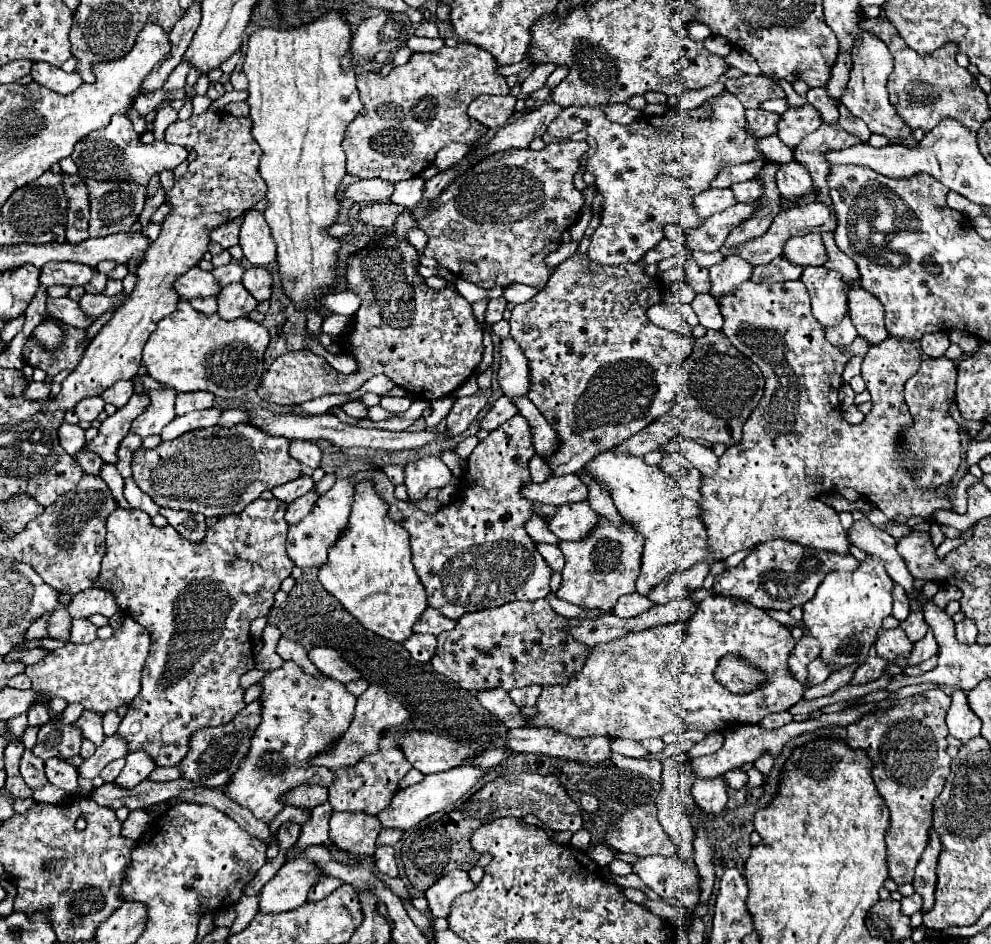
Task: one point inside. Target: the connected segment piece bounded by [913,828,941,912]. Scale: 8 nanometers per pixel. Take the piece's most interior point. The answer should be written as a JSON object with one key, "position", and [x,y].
{"position":[925,877]}

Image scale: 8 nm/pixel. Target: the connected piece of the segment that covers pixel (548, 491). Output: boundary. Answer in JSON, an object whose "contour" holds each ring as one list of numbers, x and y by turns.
{"contour":[[567,474,567,476,557,476,549,478,543,484,531,482,529,486,521,488,521,494,533,502,541,504,571,504,571,502,581,502,587,500,589,488,577,474]]}

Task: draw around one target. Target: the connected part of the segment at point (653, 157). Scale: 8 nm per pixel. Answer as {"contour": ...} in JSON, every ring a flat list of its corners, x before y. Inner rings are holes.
{"contour":[[723,90,719,96,707,100,703,110,711,112,709,118,705,120,695,120,689,116,689,112,679,110,679,114,669,116,639,116,633,124,615,124,609,122,603,112,597,108,575,108,569,106,565,108,547,128,547,134,557,138,557,140,567,140,573,132,587,132,597,144,595,154,587,160,585,168,595,176,595,188,603,196,603,208,601,208,601,224,591,236,591,246,589,246,589,260,597,264,625,264,625,262,637,262,641,256,657,246,657,242,663,238,663,224,679,224,681,228,689,230,699,226,703,220,697,216,691,208,691,198,703,190,709,188,709,182,723,170,725,166,737,166,743,162,751,160,761,160,761,154,757,154,757,138,747,132,745,126,745,108,741,102,727,90]]}

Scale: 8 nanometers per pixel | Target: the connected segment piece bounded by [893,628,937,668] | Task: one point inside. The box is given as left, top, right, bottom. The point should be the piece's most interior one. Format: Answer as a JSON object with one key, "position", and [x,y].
{"position":[925,648]}

